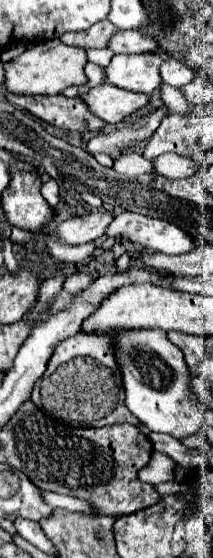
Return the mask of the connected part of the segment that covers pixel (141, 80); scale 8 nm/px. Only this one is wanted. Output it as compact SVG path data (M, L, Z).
M155 53L147 55L115 55L107 65L107 83L133 91L153 93L161 85L159 65L163 59Z

